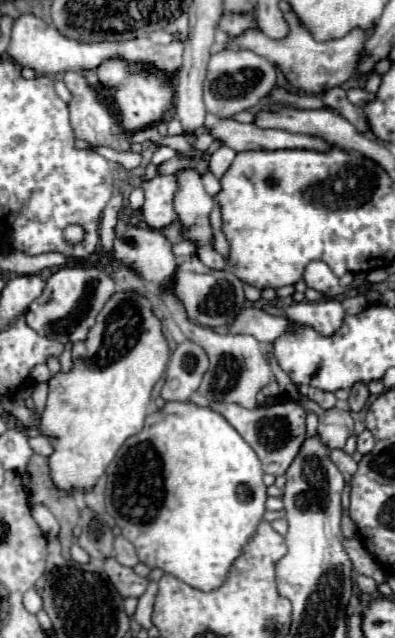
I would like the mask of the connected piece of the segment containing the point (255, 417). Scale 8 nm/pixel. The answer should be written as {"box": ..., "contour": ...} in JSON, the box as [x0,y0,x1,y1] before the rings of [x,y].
{"box":[209,397,307,475],"contour":[[[287,397],[277,399],[271,405],[261,405],[255,409],[245,409],[237,403],[211,403],[209,405],[213,411],[223,415],[235,431],[253,447],[257,457],[263,463],[263,471],[271,475],[285,475],[285,471],[291,467],[293,459],[297,457],[297,451],[301,451],[301,443],[307,439],[307,429],[305,429],[305,411],[303,407]]]}

